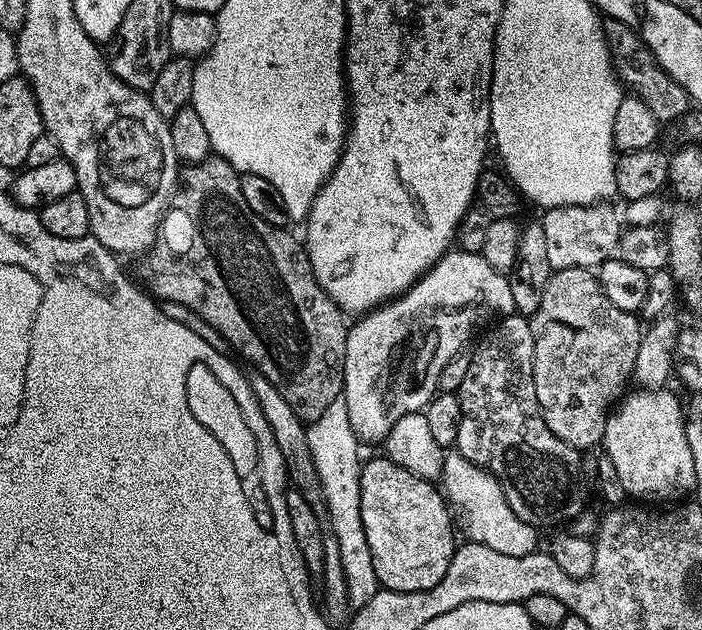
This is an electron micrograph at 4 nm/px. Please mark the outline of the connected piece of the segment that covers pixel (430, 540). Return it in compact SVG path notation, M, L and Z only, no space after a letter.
M384 458L373 464L365 463L362 476L362 526L366 530L366 542L370 542L381 588L417 592L430 590L430 586L442 582L442 574L446 574L450 558L456 553L458 539L452 533L453 513L441 489L433 481L418 478Z

